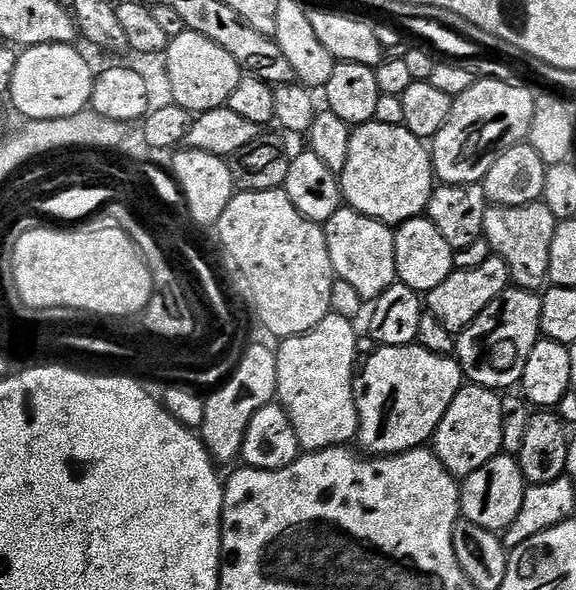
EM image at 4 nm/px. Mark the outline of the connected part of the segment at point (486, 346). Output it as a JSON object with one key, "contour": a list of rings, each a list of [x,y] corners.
{"contour":[[[511,287],[496,302],[488,302],[473,322],[457,333],[453,355],[469,383],[482,388],[503,390],[521,385],[524,362],[532,354],[532,346],[540,339],[540,310],[542,297],[538,292],[525,292]]]}

